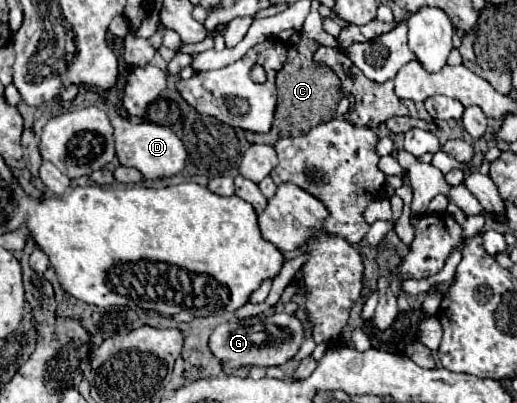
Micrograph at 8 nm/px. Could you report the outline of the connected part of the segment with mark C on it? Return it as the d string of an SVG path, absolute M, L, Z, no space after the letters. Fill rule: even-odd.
M301 33L299 43L293 43L287 47L287 61L285 67L277 73L277 111L275 121L269 133L255 135L249 133L251 143L269 143L273 145L281 137L297 137L309 131L311 127L317 127L319 123L331 121L337 117L337 105L343 97L351 97L341 89L341 79L323 63L317 63L313 59L313 53L321 47L319 41L309 39L305 33Z

